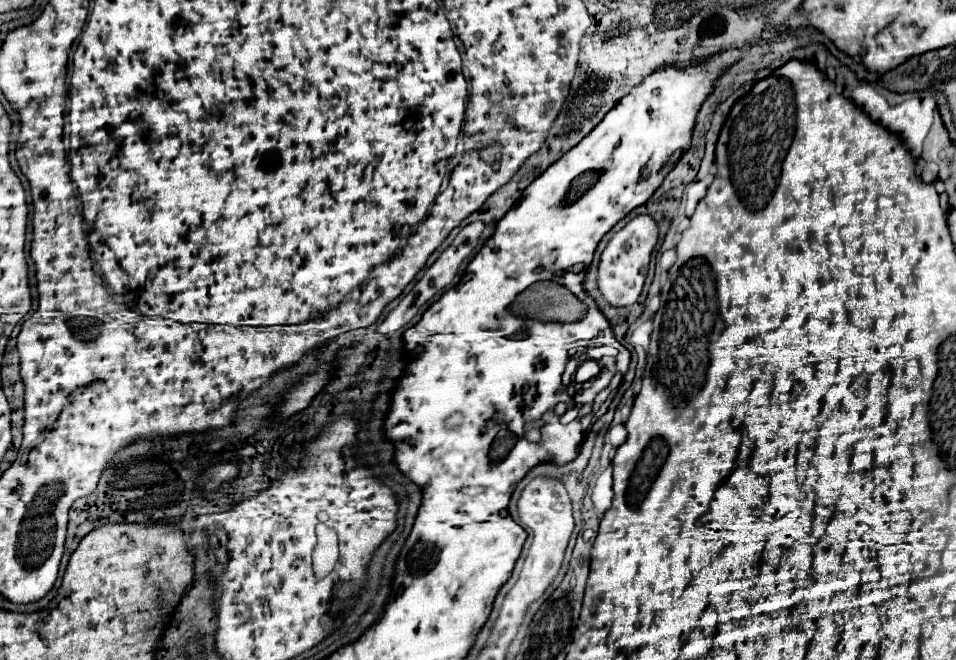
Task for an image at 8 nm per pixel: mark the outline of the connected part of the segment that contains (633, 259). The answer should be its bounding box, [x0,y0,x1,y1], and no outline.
[599,215,659,307]

